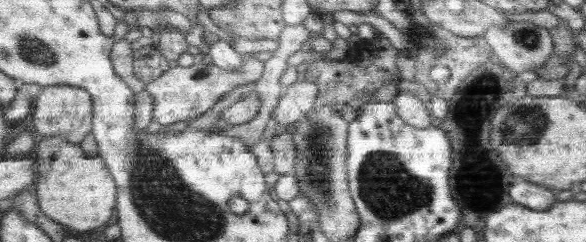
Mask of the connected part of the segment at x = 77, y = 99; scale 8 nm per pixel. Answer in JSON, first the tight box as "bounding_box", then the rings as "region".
{"bounding_box":[29,85,94,145],"region":[[[73,85],[42,87],[34,99],[33,111],[29,117],[33,119],[33,131],[38,138],[59,136],[69,143],[79,145],[85,137],[92,133],[94,104],[91,93],[84,88]]]}

